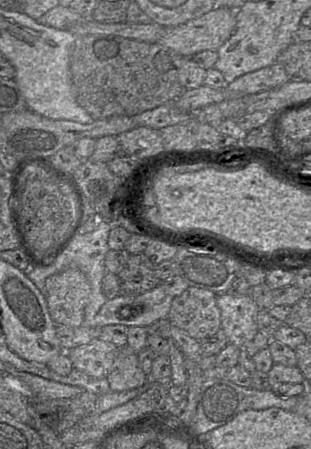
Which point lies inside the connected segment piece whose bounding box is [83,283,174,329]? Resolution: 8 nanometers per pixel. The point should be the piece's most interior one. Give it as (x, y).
(144, 309)

